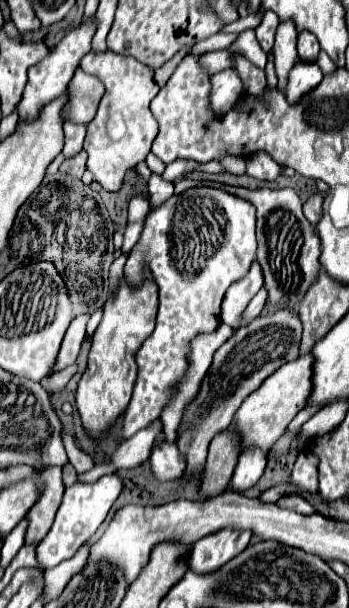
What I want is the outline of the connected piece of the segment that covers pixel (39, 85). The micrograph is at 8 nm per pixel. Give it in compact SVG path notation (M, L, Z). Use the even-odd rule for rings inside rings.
M91 17L91 19L85 19L77 29L73 29L71 33L67 33L67 35L63 37L63 41L53 49L53 53L51 53L49 57L45 57L41 63L33 65L33 67L27 71L27 73L29 73L29 81L27 81L27 85L25 85L23 97L21 97L19 107L17 107L17 111L19 111L19 121L33 121L49 101L53 101L53 99L57 99L57 97L61 97L61 95L65 93L67 83L71 81L75 69L79 67L81 57L91 51L93 25L95 25L93 17Z

